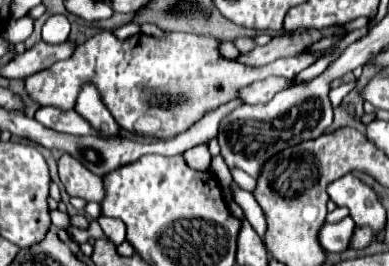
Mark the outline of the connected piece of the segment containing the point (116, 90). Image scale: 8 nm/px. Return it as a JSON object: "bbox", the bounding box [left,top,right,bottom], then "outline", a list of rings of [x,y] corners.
{"bbox":[25,32,333,138],"outline":[[[101,32],[77,46],[71,58],[29,76],[25,88],[41,106],[71,110],[81,84],[91,82],[99,88],[103,102],[121,128],[143,136],[173,138],[193,126],[205,112],[235,100],[241,88],[265,80],[267,76],[293,78],[327,52],[333,52],[333,48],[317,54],[299,52],[291,58],[279,58],[271,64],[251,68],[221,58],[217,40],[207,36],[169,32],[165,38],[135,34],[127,40],[119,40],[111,32]]]}

